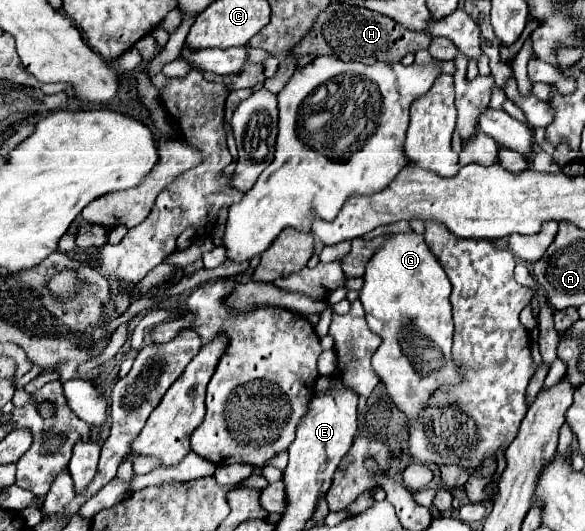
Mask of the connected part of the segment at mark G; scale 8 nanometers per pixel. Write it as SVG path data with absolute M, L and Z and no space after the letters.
M413 230L385 240L367 262L359 300L365 308L369 330L383 340L373 354L373 370L381 376L381 382L407 416L407 422L419 416L437 388L461 382L451 358L453 318L449 294L451 282L445 270L439 266L423 234Z

